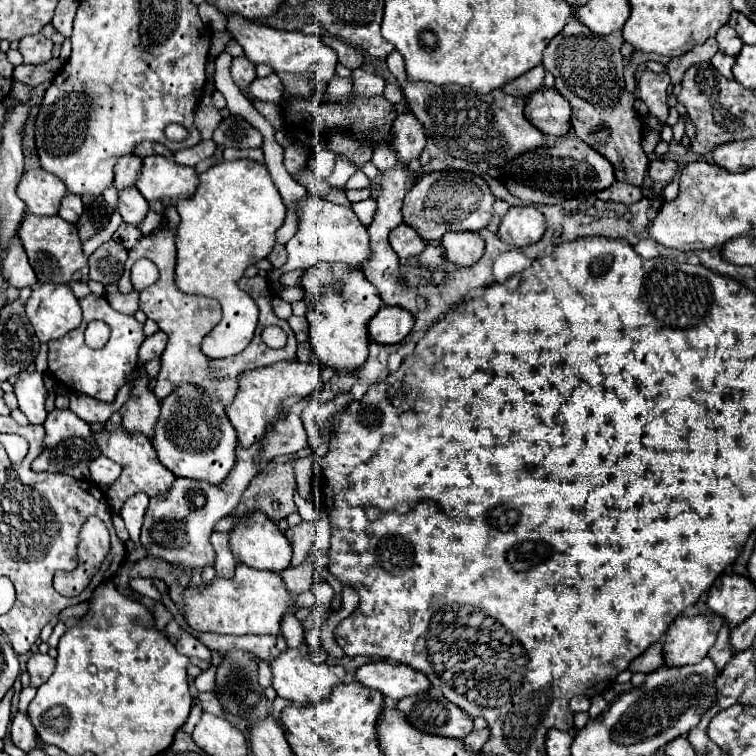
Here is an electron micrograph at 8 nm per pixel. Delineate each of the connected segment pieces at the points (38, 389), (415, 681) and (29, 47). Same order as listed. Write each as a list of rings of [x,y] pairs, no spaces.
[[[20,372],[18,382],[14,384],[14,394],[18,398],[20,410],[28,416],[30,424],[44,424],[46,420],[46,410],[44,410],[44,400],[46,400],[46,388],[42,382],[40,372]]]
[[[388,660],[364,664],[362,668],[358,668],[356,678],[364,686],[378,690],[396,702],[406,696],[430,690],[430,680],[426,678],[426,674],[406,664],[394,664]]]
[[[42,34],[24,36],[20,40],[20,54],[24,56],[24,64],[44,64],[52,58],[52,40],[44,38]]]

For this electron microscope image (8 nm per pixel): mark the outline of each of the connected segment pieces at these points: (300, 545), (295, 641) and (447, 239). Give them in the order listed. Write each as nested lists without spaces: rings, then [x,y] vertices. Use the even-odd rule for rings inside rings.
[[[300,522],[298,526],[290,526],[286,530],[286,538],[292,546],[292,566],[298,566],[306,560],[310,548],[312,548],[312,542],[314,542],[314,524],[312,522]]]
[[[288,611],[282,618],[280,623],[280,634],[286,638],[288,648],[298,648],[304,640],[304,630],[300,626],[300,622],[296,620],[294,612]]]
[[[446,232],[440,244],[456,266],[472,266],[484,254],[484,238],[478,232]]]

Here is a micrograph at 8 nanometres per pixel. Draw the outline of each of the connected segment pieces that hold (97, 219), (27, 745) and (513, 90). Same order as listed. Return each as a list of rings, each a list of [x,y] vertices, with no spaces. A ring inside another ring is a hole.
[[[82,196],[84,202],[84,214],[78,220],[78,234],[80,240],[86,242],[90,236],[100,232],[108,220],[110,220],[110,208],[102,196]]]
[[[16,714],[10,724],[10,738],[14,746],[18,746],[24,752],[30,752],[36,746],[36,730],[28,718],[28,714]]]
[[[536,66],[530,72],[510,80],[510,84],[504,84],[500,90],[506,94],[512,94],[512,96],[528,96],[530,92],[534,92],[542,86],[542,80],[544,80],[544,66]]]

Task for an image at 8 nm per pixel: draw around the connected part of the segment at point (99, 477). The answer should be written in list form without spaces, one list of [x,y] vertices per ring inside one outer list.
[[[102,454],[90,462],[90,478],[98,486],[112,484],[120,476],[120,472],[122,472],[122,468],[116,462],[112,462],[110,458],[102,456]]]

